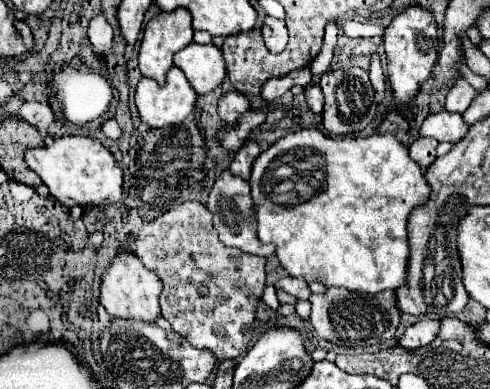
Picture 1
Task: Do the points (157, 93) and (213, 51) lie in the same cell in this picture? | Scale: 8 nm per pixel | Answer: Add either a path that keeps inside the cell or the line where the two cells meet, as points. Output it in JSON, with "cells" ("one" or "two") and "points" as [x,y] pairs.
{"cells":"two","points":[[174,65],[183,71],[189,84],[191,84],[191,88],[198,95]]}

